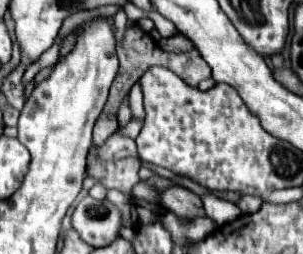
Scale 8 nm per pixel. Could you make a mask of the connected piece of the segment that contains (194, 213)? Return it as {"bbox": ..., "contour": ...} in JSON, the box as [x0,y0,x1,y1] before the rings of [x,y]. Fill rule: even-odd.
{"bbox":[161,185,205,219],"contour":[[[179,185],[161,191],[161,205],[167,211],[171,211],[179,217],[187,217],[187,219],[195,219],[195,217],[205,215],[201,197],[185,187],[179,187]]]}

